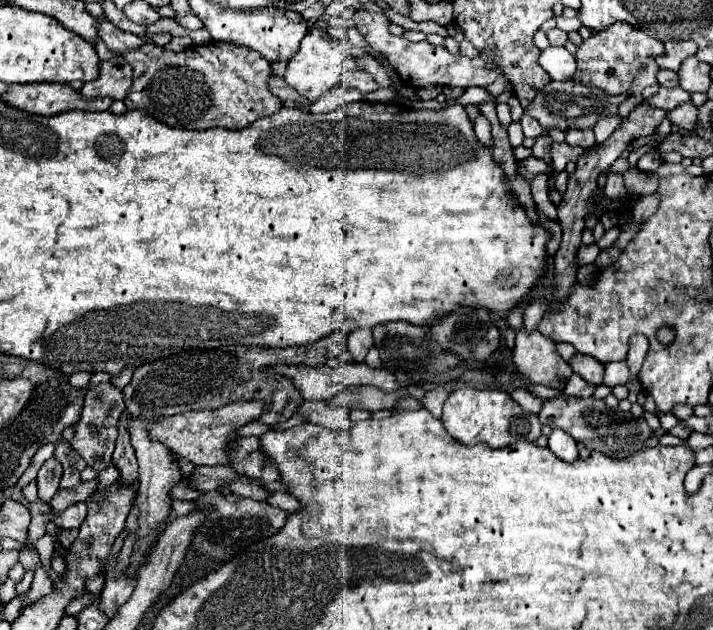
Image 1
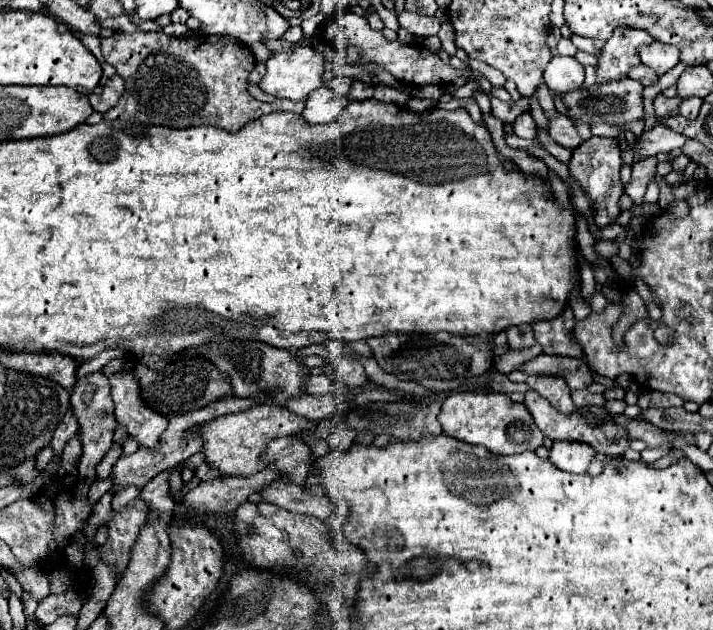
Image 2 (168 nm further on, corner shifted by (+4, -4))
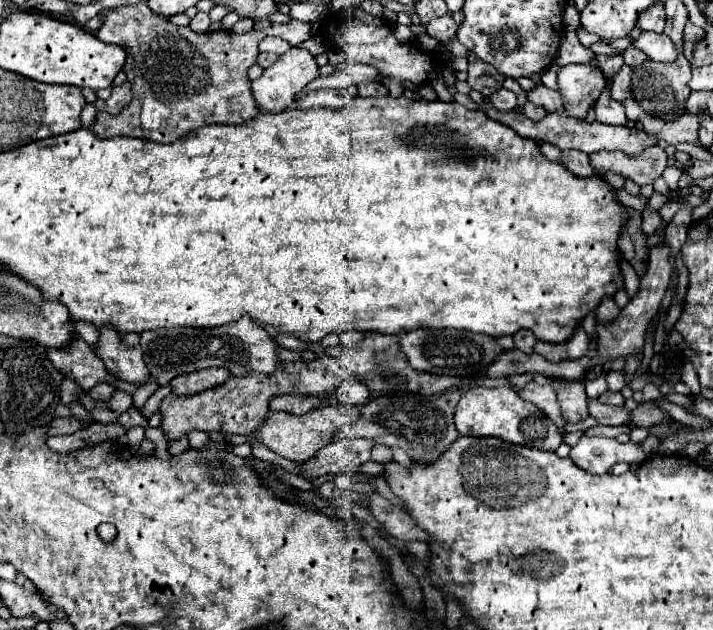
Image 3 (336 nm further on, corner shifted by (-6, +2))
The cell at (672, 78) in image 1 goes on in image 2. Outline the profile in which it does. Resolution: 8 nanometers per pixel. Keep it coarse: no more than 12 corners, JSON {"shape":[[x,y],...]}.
{"shape":[[635,65],[627,73],[641,85],[653,85],[657,73],[645,65]]}

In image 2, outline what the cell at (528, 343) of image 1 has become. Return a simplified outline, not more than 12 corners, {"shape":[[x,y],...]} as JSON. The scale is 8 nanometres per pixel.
{"shape":[[509,373],[527,383],[561,413],[575,411],[571,389],[561,377]]}

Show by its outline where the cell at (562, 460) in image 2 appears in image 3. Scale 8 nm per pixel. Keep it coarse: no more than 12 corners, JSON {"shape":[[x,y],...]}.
{"shape":[[583,435],[569,453],[589,473],[617,461],[641,463],[637,443]]}

